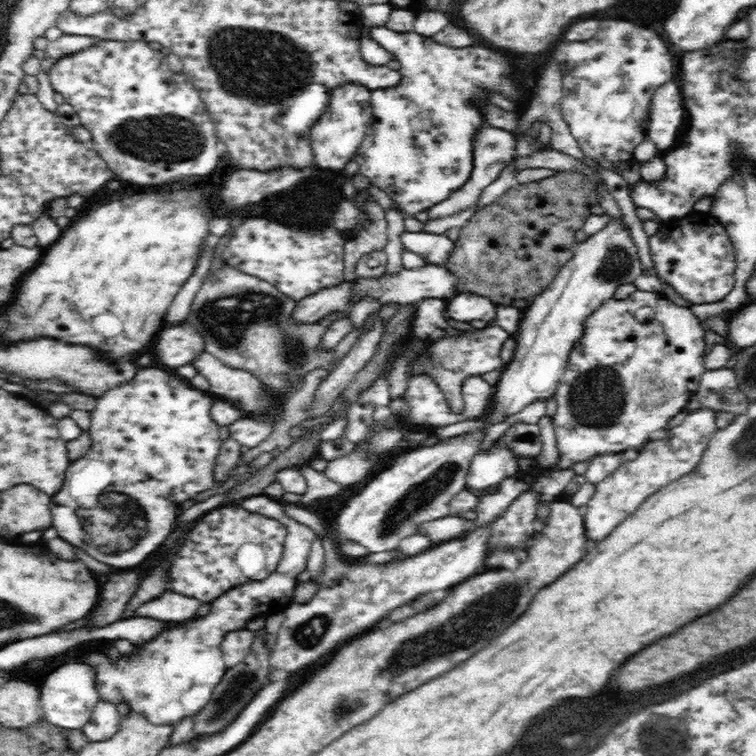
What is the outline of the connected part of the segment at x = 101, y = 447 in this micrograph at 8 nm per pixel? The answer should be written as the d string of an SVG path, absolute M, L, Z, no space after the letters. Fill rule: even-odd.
M160 366L144 367L134 376L130 384L108 390L102 398L98 399L95 408L91 411L92 426L86 431L91 435L91 450L81 459L69 464L62 489L51 497L49 509L52 515L52 526L58 531L58 537L71 545L74 544L74 546L84 548L92 558L96 558L104 564L109 564L116 570L130 570L144 562L151 553L159 550L163 541L171 532L172 524L177 516L176 508L197 494L216 487L216 484L214 484L214 466L216 466L216 460L224 443L220 438L220 426L213 423L210 415L210 408L212 408L215 400L216 398L208 392L196 390L190 382L186 382L171 370Z

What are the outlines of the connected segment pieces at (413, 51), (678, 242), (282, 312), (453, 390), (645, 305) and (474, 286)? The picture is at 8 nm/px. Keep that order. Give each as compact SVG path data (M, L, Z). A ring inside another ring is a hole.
M363 25L362 32L369 34L382 48L400 62L402 83L395 87L376 89L371 93L373 121L367 128L367 136L355 156L359 164L359 173L369 179L372 186L384 190L395 202L404 216L412 218L417 212L428 210L432 205L446 200L468 180L473 168L472 140L480 125L488 125L484 113L478 104L488 102L486 92L498 92L508 100L523 100L522 82L508 80L508 64L488 52L484 46L468 48L450 48L434 42L432 37L425 37L416 31L400 33L388 27L368 27Z
M712 214L663 221L649 238L649 247L659 278L691 304L718 305L734 288L735 250L726 229Z
M224 262L216 272L208 273L203 284L197 291L187 316L187 323L192 325L201 338L204 338L204 348L210 355L218 358L222 364L229 368L248 371L264 384L268 390L272 388L284 388L282 374L308 374L314 368L330 368L332 352L318 352L322 335L329 327L330 319L322 318L320 324L310 324L307 321L294 319L295 308L298 300L286 296L273 284L260 278L250 276L232 268Z
M490 324L483 329L476 329L474 332L466 331L461 335L437 338L427 343L426 349L430 355L432 366L425 371L425 376L435 378L439 382L441 390L448 399L448 405L454 412L463 409L463 396L461 393L462 381L468 376L475 374L480 376L486 372L502 370L504 365L500 358L500 348L507 338L514 337L506 329L500 328L495 324Z
M636 289L630 296L618 300L616 298L607 300L600 306L600 312L588 320L588 336L584 336L584 344L572 352L572 364L568 364L567 371L564 371L563 381L555 392L557 401L556 415L553 417L553 427L557 448L559 450L559 463L557 466L548 468L546 471L559 471L570 468L575 462L589 461L597 454L623 453L625 450L640 450L642 446L650 442L648 436L656 430L666 429L668 420L682 412L682 408L688 404L688 398L696 392L700 386L701 376L706 371L704 367L704 330L700 326L702 321L692 312L689 307L682 307L672 303L665 296L658 293Z
M556 171L548 178L533 183L520 183L508 189L500 198L483 209L476 211L467 220L466 225L459 228L459 238L454 241L452 252L444 267L449 274L455 276L454 295L471 292L488 297L496 305L511 306L525 310L559 274L559 270L572 260L577 241L576 232L591 215L590 206L598 204L598 194L594 181L578 171Z

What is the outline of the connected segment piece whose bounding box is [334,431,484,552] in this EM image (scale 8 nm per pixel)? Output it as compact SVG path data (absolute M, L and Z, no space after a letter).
M479 431L467 432L455 437L445 438L434 446L406 450L398 453L394 464L380 471L372 481L368 482L362 491L351 497L344 508L336 516L334 539L340 541L356 541L368 548L370 552L386 552L398 549L402 538L408 538L417 532L417 528L424 522L437 518L448 517L449 502L454 495L465 490L467 472L473 456L479 452L480 444L484 440L484 433Z

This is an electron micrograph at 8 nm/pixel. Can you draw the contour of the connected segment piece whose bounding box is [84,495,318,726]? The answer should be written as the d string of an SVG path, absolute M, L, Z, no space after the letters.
M257 495L247 497L240 503L248 512L273 518L286 527L283 551L274 572L259 581L249 580L226 591L209 602L210 610L206 616L166 626L167 630L156 639L146 642L144 646L136 646L138 654L132 658L120 658L116 664L112 664L104 654L98 654L98 651L86 656L84 662L93 671L93 682L100 695L99 700L115 705L124 701L145 722L156 726L176 726L182 720L196 715L208 704L215 686L226 674L228 668L222 649L226 636L234 630L248 630L245 623L249 618L282 613L294 602L294 589L298 583L296 578L306 568L310 546L318 538L317 535L308 526L288 517L284 513L283 501Z

